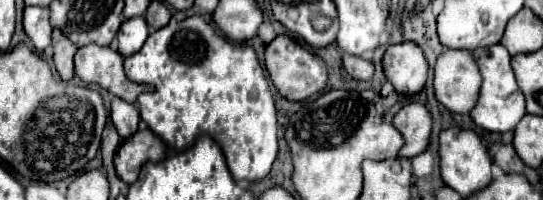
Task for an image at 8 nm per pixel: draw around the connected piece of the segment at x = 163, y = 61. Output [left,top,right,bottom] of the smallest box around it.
[124,16,278,182]

